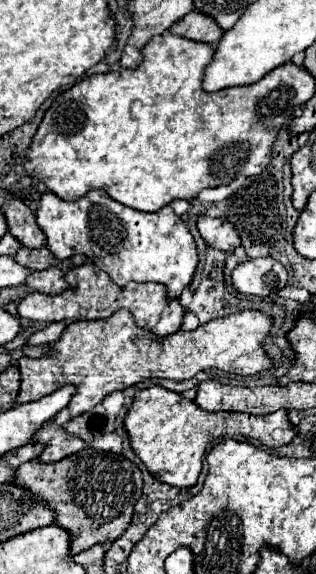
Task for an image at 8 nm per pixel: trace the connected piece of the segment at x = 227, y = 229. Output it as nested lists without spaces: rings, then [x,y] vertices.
[[[198,216],[198,232],[204,242],[222,252],[234,252],[240,246],[240,236],[234,226],[224,218]]]

